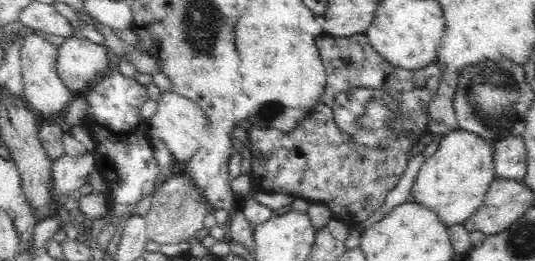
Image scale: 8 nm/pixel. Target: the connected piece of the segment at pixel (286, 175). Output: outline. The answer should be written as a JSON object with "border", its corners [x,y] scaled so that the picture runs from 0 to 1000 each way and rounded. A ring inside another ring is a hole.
{"border":[[[598,130],[589,142],[589,165],[594,199],[598,203],[598,226],[606,249],[609,284],[609,326],[606,330],[606,352],[600,360],[596,387],[581,418],[578,444],[570,444],[570,460],[563,460],[557,471],[553,494],[542,506],[521,506],[514,490],[484,494],[467,487],[462,506],[465,521],[467,571],[471,590],[469,655],[465,663],[467,690],[471,693],[471,732],[497,736],[514,743],[540,743],[551,759],[574,762],[581,778],[607,785],[613,797],[621,839],[639,851],[652,866],[667,862],[679,843],[693,831],[720,774],[720,751],[746,705],[746,693],[753,678],[753,659],[761,644],[766,598],[764,582],[770,575],[778,540],[787,521],[798,510],[798,467],[802,467],[802,398],[819,368],[821,307],[826,291],[826,261],[809,238],[800,257],[785,261],[778,272],[763,272],[733,245],[727,245],[705,195],[690,169],[688,142],[680,130],[660,134],[650,142],[615,142],[607,130]],[[482,598],[493,598],[497,605],[490,632]]]}

